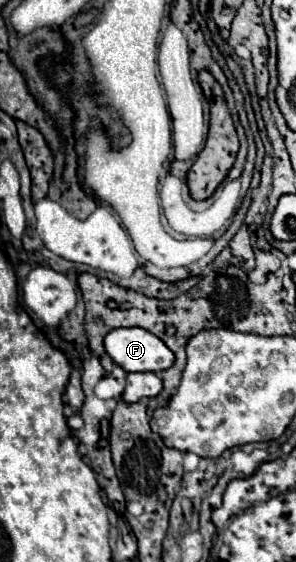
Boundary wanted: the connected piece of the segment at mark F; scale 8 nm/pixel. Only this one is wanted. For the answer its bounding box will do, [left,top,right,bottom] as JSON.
[105,328,175,372]

